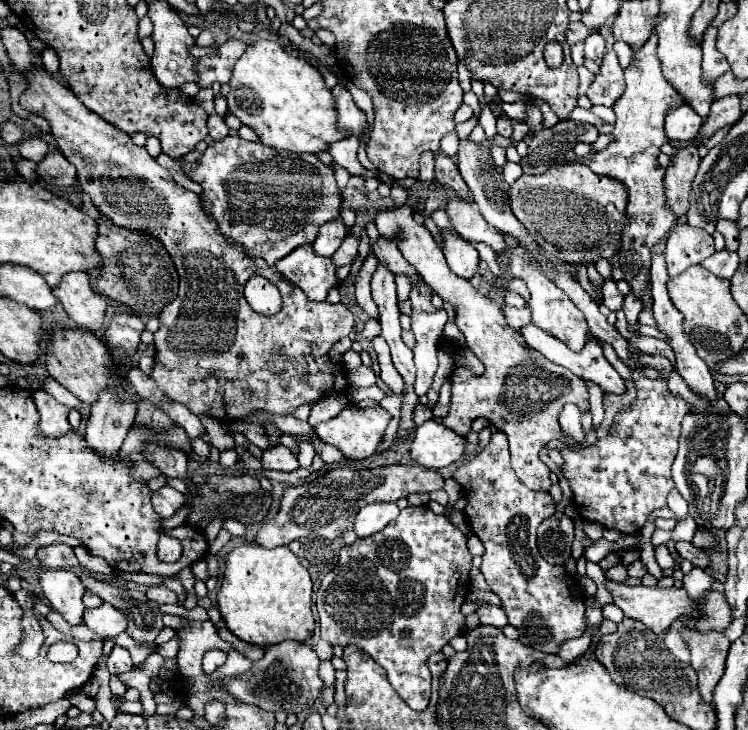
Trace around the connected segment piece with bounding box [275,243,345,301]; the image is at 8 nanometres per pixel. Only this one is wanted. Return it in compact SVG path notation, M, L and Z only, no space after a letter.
M311 243L297 247L285 259L277 261L277 271L291 283L295 283L309 299L325 301L327 293L333 287L341 287L345 281L339 281L337 267L329 257L321 257L313 251Z

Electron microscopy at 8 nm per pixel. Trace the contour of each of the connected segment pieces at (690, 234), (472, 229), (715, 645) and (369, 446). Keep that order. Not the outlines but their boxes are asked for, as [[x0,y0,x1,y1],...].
[[665,223,715,277],[447,191,509,251],[685,631,731,703],[315,405,391,459]]

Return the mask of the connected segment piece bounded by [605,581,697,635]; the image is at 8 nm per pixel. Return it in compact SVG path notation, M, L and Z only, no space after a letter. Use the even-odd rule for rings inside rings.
M607 581L605 585L613 593L615 605L625 613L625 617L631 617L631 619L645 623L657 635L661 635L677 619L681 619L685 615L697 615L697 603L693 603L693 599L689 599L689 595L683 587L667 587L667 589L643 587L643 585L627 587L627 585L615 583L615 581Z

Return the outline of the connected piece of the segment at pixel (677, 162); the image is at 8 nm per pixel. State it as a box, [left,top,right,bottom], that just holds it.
[665,145,699,215]

